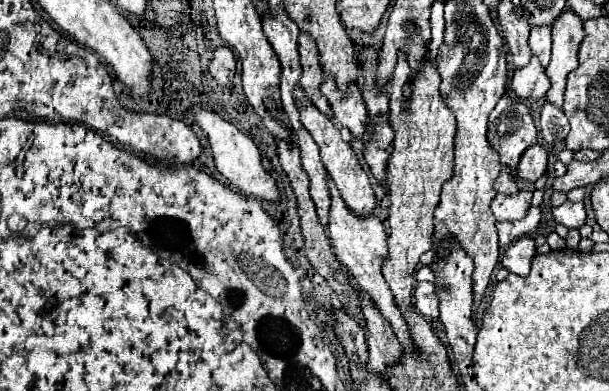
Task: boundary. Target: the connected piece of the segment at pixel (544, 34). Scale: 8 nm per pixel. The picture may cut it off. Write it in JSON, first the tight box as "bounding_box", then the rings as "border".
{"bounding_box":[530,28,552,66],"border":[[[532,28],[532,32],[530,32],[530,48],[540,58],[542,66],[548,66],[550,48],[552,48],[550,28]]]}

